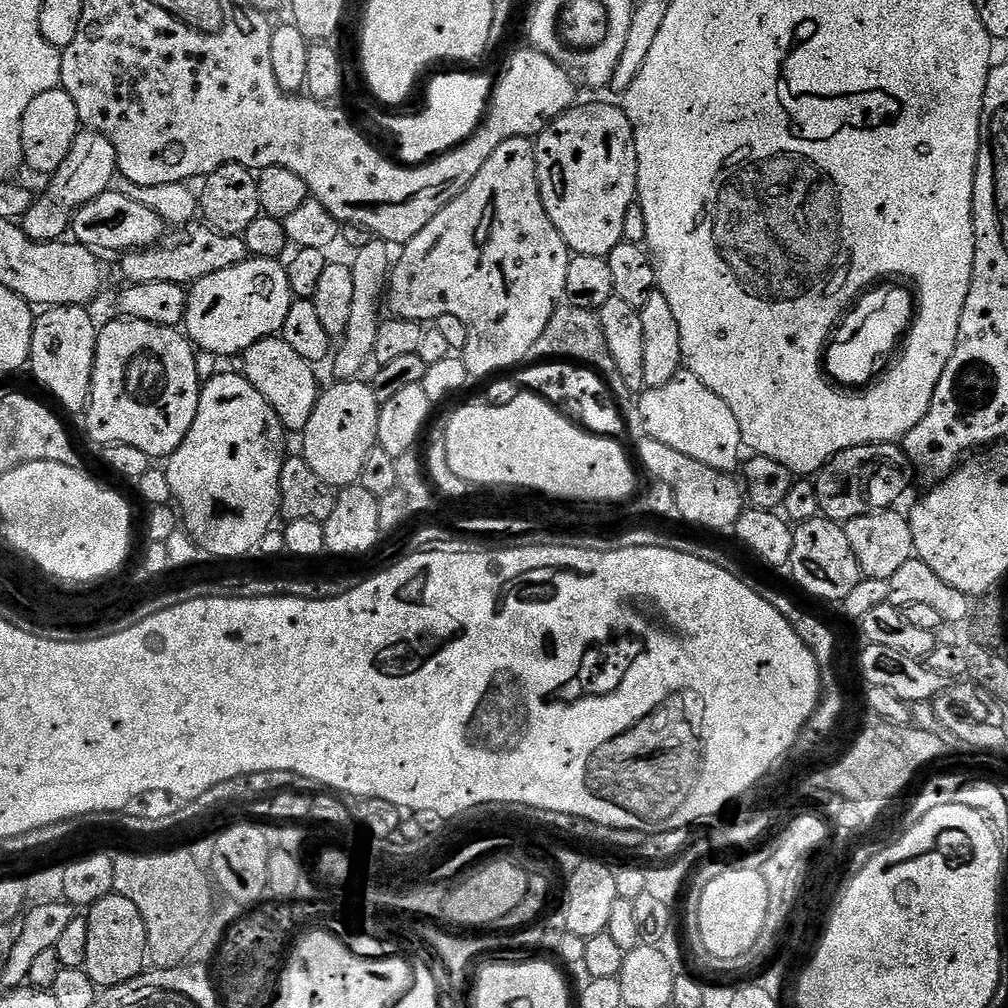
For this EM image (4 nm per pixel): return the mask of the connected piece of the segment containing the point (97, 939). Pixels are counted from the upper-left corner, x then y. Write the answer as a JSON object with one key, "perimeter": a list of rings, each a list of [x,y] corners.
{"perimeter":[[[115,894],[102,898],[87,909],[90,935],[86,945],[86,962],[84,971],[90,974],[97,989],[116,987],[128,983],[135,976],[145,971],[148,956],[148,935],[138,914],[138,906],[130,898]]]}

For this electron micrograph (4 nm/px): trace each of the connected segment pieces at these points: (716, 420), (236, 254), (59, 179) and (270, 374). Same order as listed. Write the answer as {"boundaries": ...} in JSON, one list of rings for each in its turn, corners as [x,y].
{"boundaries":[[[[682,370],[672,381],[664,386],[649,388],[639,397],[638,413],[644,419],[644,428],[647,439],[657,440],[670,450],[678,450],[678,454],[686,454],[686,458],[694,458],[694,462],[702,462],[719,472],[735,473],[742,464],[742,441],[740,439],[740,427],[738,418],[734,418],[734,410],[714,394],[693,372]]],[[[204,222],[193,223],[185,232],[188,233],[173,244],[165,243],[163,246],[127,253],[123,257],[125,281],[128,284],[174,282],[191,286],[196,281],[206,278],[206,274],[218,274],[218,270],[230,270],[241,264],[243,260],[249,259],[250,253],[243,235],[227,236],[209,228]]],[[[82,130],[74,138],[74,146],[66,156],[66,162],[59,170],[51,173],[48,189],[44,197],[36,198],[33,205],[22,217],[22,227],[27,236],[41,244],[51,240],[64,240],[72,227],[72,218],[78,209],[86,206],[94,198],[113,187],[118,175],[114,146],[110,146],[110,138],[91,130]]],[[[279,335],[267,336],[265,340],[254,342],[242,354],[244,368],[242,374],[270,402],[274,414],[278,414],[278,422],[282,422],[285,433],[303,433],[306,422],[310,422],[310,414],[314,414],[314,406],[322,391],[322,384],[316,381],[317,369],[306,358],[301,358],[291,346]]]]}

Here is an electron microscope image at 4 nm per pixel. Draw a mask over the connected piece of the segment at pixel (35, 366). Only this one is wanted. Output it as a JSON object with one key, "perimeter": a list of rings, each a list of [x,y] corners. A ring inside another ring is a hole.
{"perimeter":[[[79,304],[48,308],[35,317],[32,325],[32,341],[28,364],[32,368],[32,376],[65,408],[68,412],[83,413],[88,406],[88,399],[92,393],[92,375],[94,374],[94,358],[96,357],[96,334],[98,324],[92,321],[87,307]]]}

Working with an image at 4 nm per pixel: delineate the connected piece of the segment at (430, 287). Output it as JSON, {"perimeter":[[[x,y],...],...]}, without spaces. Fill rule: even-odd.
{"perimeter":[[[527,136],[510,138],[510,142],[502,142],[502,146],[498,146],[498,150],[494,150],[494,154],[490,154],[486,166],[482,166],[482,170],[478,170],[478,178],[474,178],[474,182],[470,182],[470,186],[466,186],[466,190],[462,190],[462,194],[458,194],[458,198],[454,198],[445,208],[438,210],[438,214],[434,214],[434,218],[430,218],[430,222],[426,222],[426,226],[422,226],[422,230],[418,230],[418,234],[414,234],[414,238],[403,245],[399,252],[400,257],[398,255],[395,257],[386,289],[386,308],[387,311],[388,308],[392,311],[389,313],[393,317],[421,318],[420,316],[429,316],[429,318],[435,318],[442,314],[454,314],[454,318],[460,319],[466,325],[466,346],[462,359],[469,377],[492,376],[495,372],[504,372],[507,368],[514,367],[513,369],[515,369],[517,366],[523,365],[531,357],[532,347],[542,337],[542,332],[546,330],[551,316],[564,300],[566,270],[570,259],[568,243],[562,238],[562,234],[558,234],[554,222],[550,222],[540,197],[540,187],[536,177],[535,143]]]}

